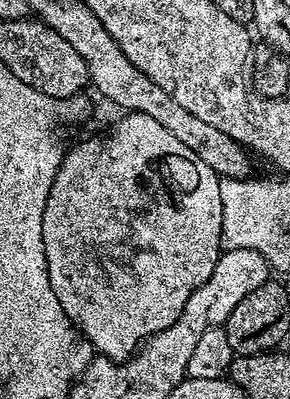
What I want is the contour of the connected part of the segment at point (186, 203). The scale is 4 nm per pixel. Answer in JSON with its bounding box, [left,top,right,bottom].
[42,111,222,362]

